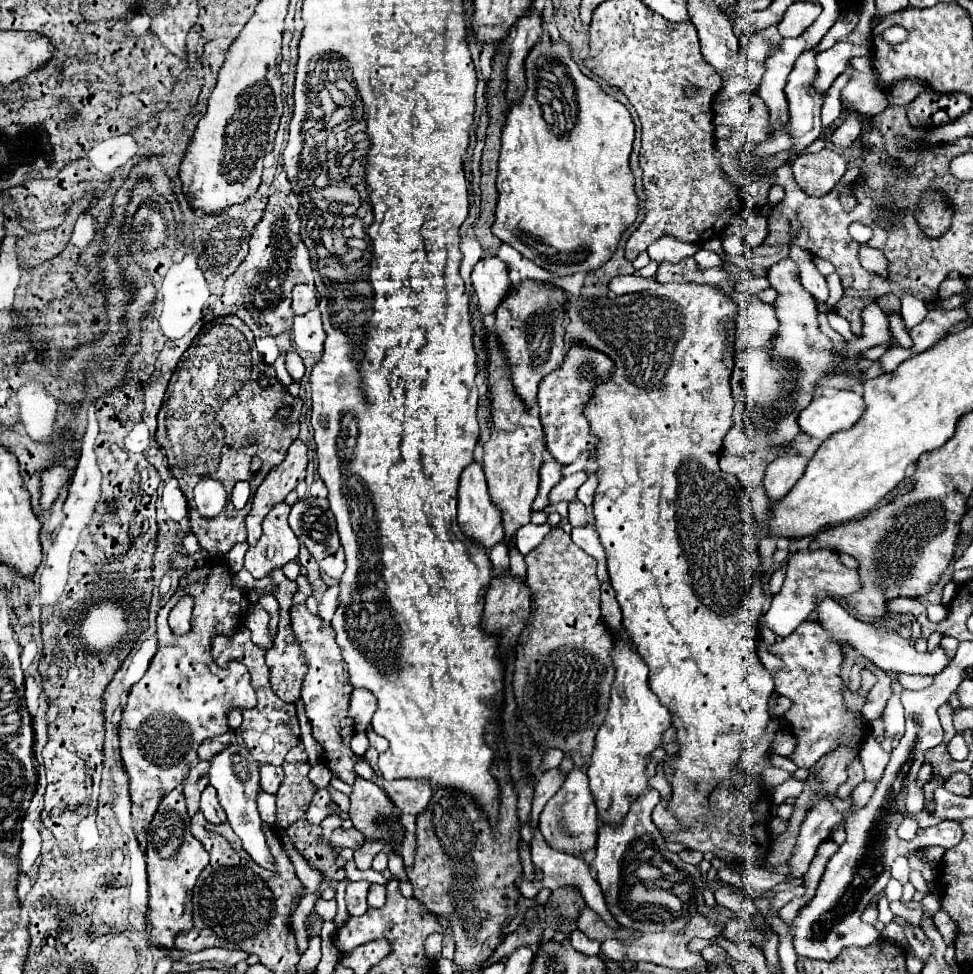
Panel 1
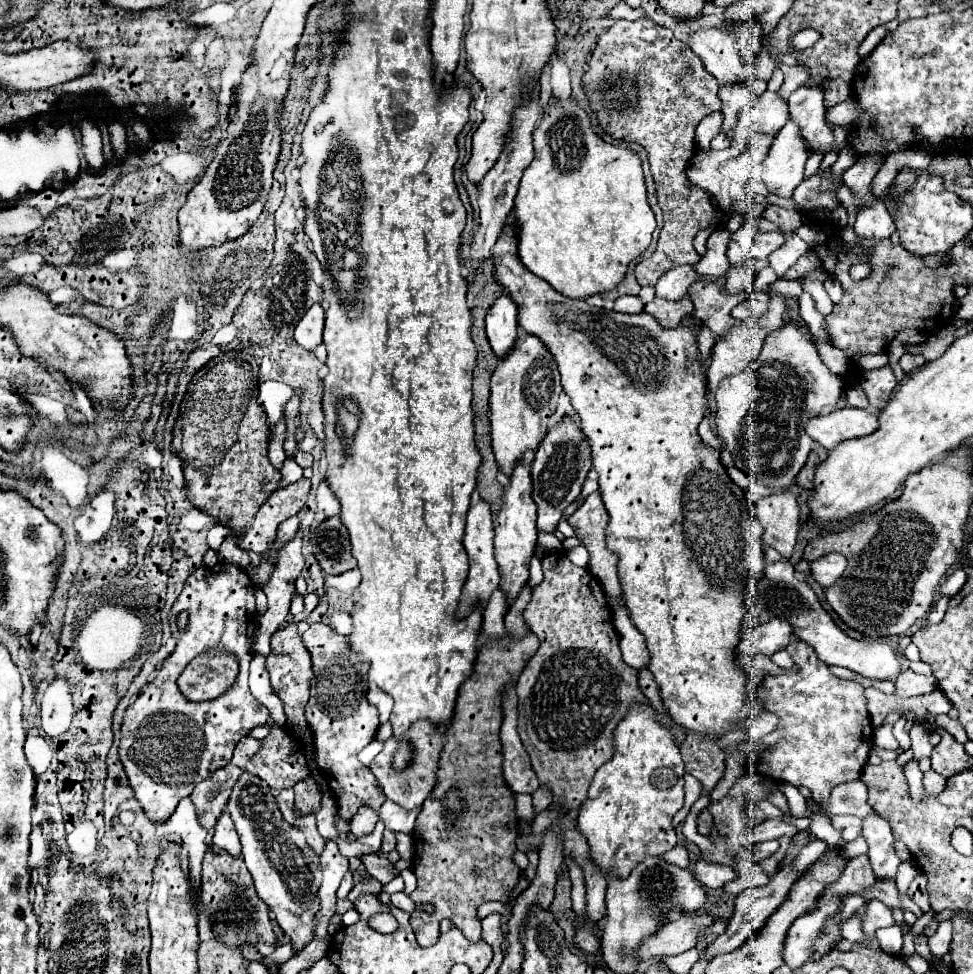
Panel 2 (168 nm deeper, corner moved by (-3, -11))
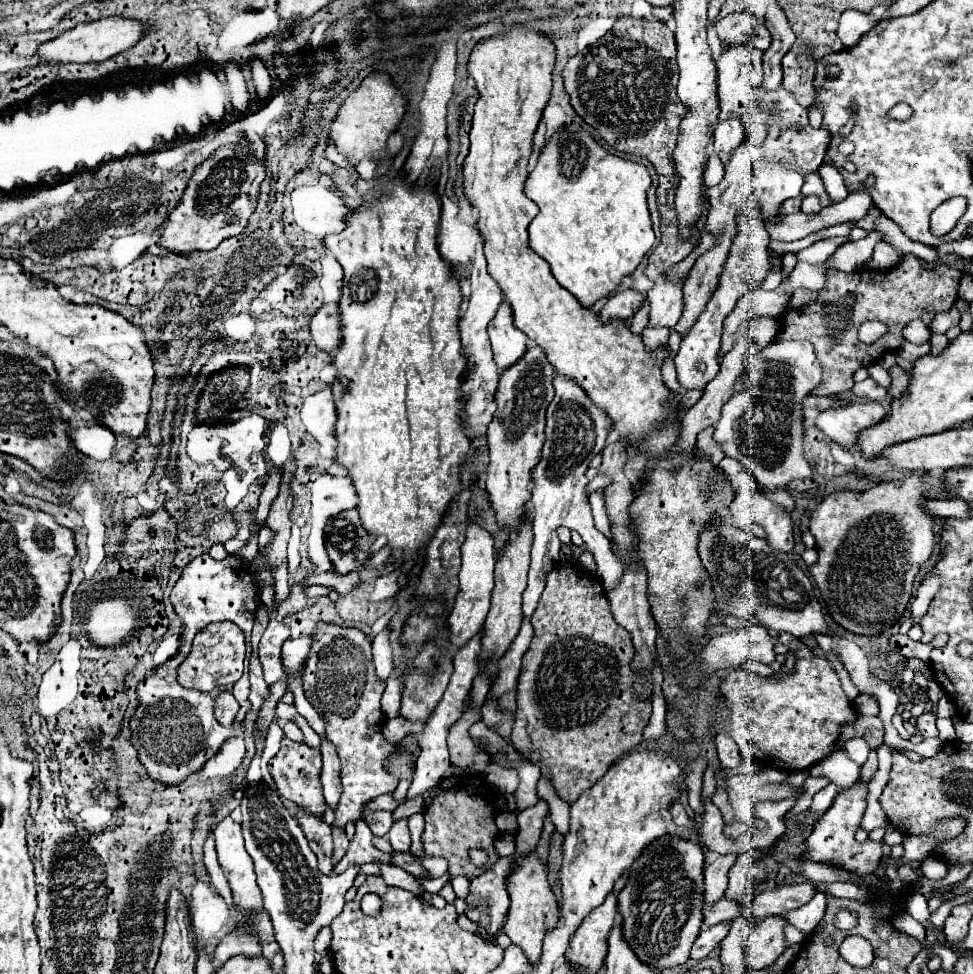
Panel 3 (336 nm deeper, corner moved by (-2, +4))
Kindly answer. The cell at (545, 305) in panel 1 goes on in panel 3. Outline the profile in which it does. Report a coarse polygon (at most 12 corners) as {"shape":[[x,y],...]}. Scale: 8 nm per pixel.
{"shape":[[537,345],[499,377],[487,493],[517,527],[555,367]]}

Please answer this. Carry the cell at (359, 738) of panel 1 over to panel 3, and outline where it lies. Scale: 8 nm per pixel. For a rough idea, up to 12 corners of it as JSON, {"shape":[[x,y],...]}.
{"shape":[[401,717],[387,721],[381,729],[387,743],[399,743],[399,739],[423,725],[411,725]]}

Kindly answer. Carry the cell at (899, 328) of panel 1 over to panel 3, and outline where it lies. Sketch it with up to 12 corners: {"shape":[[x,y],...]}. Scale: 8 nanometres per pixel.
{"shape":[[903,343],[899,355],[913,361],[931,351],[931,345]]}

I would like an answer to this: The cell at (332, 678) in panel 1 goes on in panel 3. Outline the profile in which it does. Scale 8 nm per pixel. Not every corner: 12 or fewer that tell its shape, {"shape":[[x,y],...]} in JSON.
{"shape":[[317,623],[303,689],[341,759],[333,865],[345,825],[391,793],[371,641]]}

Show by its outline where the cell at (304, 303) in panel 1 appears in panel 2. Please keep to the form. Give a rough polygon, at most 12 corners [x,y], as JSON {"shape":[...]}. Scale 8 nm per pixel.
{"shape":[[314,304],[298,322],[294,340],[306,350],[322,344],[324,310]]}

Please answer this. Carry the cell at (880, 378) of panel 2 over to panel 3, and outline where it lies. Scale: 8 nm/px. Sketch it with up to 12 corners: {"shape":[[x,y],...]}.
{"shape":[[871,377],[855,383],[851,393],[859,399],[883,401],[887,389]]}

